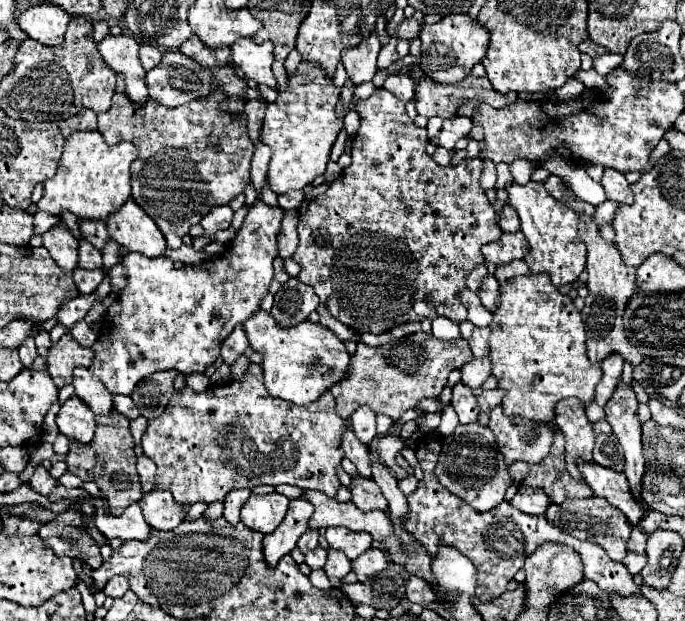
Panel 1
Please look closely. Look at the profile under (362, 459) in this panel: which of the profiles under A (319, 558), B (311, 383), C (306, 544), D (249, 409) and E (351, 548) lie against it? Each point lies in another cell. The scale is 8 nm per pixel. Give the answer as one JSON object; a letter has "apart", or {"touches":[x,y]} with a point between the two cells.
{"A":"apart","B":"apart","C":"apart","D":{"touches":[340,439]},"E":"apart"}

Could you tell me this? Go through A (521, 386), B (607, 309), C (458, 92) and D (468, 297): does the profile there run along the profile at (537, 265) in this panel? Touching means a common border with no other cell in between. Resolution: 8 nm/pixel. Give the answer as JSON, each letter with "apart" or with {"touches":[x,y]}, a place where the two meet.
{"A":{"touches":[548,277]},"B":{"touches":[580,227]},"C":"apart","D":"apart"}

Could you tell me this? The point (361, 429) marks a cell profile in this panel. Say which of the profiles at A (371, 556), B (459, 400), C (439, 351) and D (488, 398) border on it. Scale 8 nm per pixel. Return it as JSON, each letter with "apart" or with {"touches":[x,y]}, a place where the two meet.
{"A":"apart","B":"apart","C":{"touches":[363,405]},"D":"apart"}

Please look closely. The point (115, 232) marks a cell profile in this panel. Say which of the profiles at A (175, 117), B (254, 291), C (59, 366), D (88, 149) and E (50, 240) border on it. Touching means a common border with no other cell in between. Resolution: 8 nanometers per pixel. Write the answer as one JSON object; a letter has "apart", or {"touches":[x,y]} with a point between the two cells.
{"A":{"touches":[137,203]},"B":{"touches":[145,255]},"C":"apart","D":{"touches":[119,209]},"E":"apart"}

